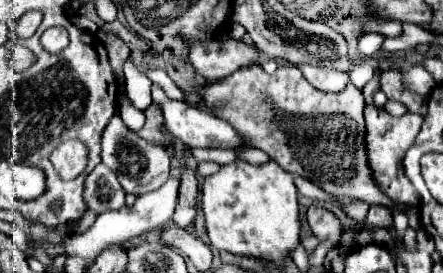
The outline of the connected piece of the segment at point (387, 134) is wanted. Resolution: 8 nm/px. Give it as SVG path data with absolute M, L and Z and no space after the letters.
M372 104L366 106L366 144L368 144L368 162L376 174L376 182L380 182L380 188L384 190L384 194L392 200L398 202L406 202L406 204L418 204L418 196L416 190L412 186L412 182L404 176L404 168L402 168L402 160L406 150L412 146L420 124L422 124L422 116L420 114L412 114L406 112L400 118L390 116L388 112L384 112L382 108L376 108Z

